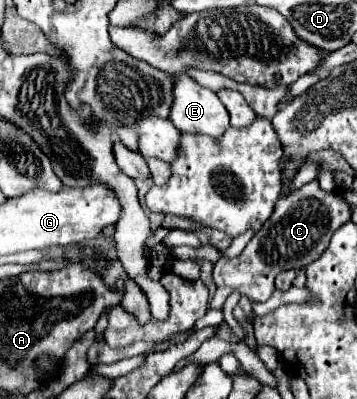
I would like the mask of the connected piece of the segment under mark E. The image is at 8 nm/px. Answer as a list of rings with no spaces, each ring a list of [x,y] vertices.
[[[187,74],[175,76],[175,86],[173,86],[173,110],[171,110],[171,122],[175,124],[175,128],[179,132],[187,132],[187,134],[205,134],[209,138],[219,140],[227,128],[229,128],[229,112],[225,110],[223,102],[219,100],[219,96],[215,92],[211,92],[209,88],[199,86],[193,78],[189,78]]]

